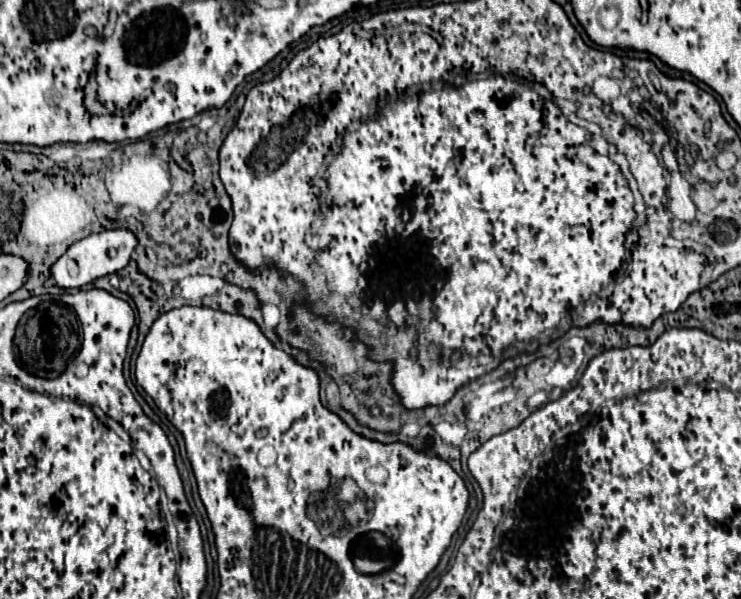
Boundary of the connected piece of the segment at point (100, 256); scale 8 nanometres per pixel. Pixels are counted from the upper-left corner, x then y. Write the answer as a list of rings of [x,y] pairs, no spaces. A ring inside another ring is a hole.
[[[116,228],[116,230],[104,230],[104,232],[98,232],[98,234],[90,234],[78,242],[74,242],[66,254],[52,266],[50,274],[56,282],[56,286],[62,286],[62,288],[80,288],[100,276],[108,276],[108,274],[114,274],[118,270],[122,270],[130,258],[132,258],[132,252],[138,244],[138,238],[134,236],[134,232],[126,230],[126,228]]]

